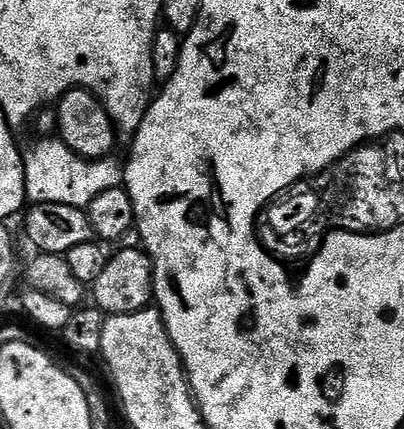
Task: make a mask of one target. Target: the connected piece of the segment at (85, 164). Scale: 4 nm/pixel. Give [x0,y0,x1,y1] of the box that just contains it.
[23,137,124,208]

